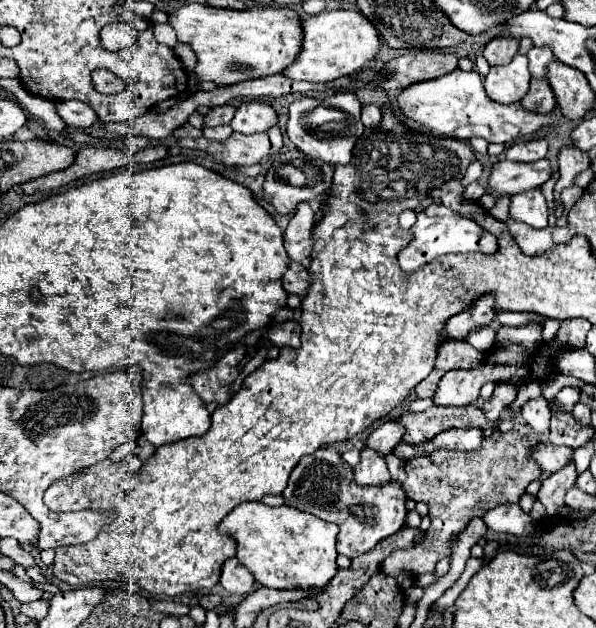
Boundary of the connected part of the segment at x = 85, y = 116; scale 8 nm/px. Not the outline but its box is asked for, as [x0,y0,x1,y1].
[55,101,97,129]

